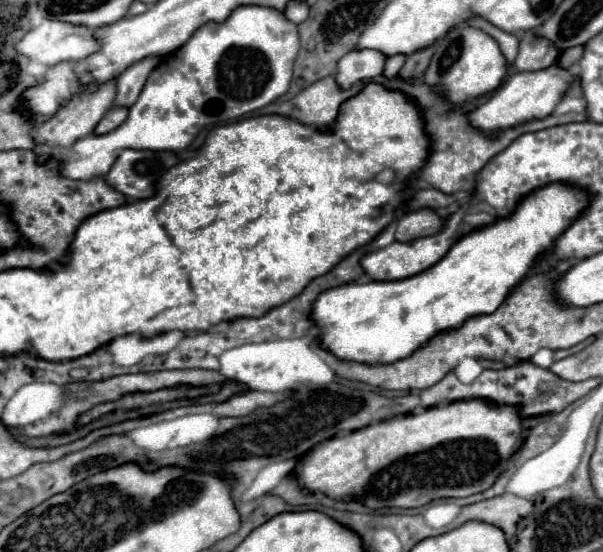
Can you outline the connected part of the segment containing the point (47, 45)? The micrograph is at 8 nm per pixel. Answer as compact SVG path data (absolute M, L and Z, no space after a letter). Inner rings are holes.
M42 21L30 29L16 45L16 53L42 65L56 65L56 61L76 61L92 49L88 41L92 29L80 29L80 25L64 25L62 21Z

